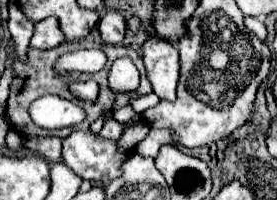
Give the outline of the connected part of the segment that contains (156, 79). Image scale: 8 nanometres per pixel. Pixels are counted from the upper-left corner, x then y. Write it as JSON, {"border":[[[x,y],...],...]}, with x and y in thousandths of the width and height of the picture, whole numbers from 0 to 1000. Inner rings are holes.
{"border":[[[552,165],[516,225],[516,305],[531,395],[581,495],[625,505],[639,475],[646,415],[646,255],[639,235],[610,235],[610,215],[581,215],[552,195]]]}

